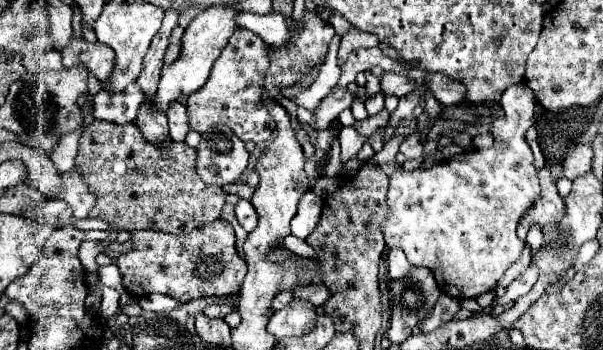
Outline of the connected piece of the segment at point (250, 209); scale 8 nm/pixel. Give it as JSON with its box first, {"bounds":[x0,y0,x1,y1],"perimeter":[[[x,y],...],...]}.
{"bounds":[236,200,258,232],"perimeter":[[[240,200],[236,204],[236,218],[246,232],[252,232],[252,228],[258,224],[258,214],[250,200]]]}

